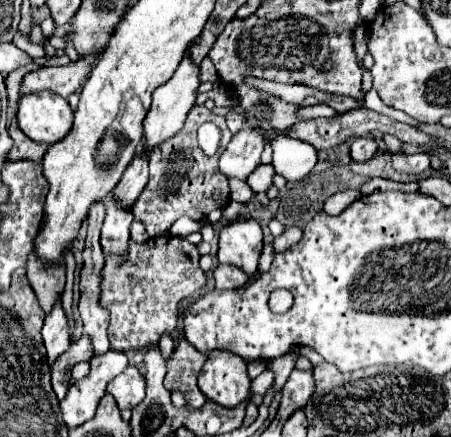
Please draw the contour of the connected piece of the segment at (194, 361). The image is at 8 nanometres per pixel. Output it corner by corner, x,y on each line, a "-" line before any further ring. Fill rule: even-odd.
180,340
166,360
168,374
164,378
164,386
168,390
180,390
186,396
186,404
192,408
200,408
206,402
206,396
200,392
196,378
206,362
206,356
192,348
186,340

